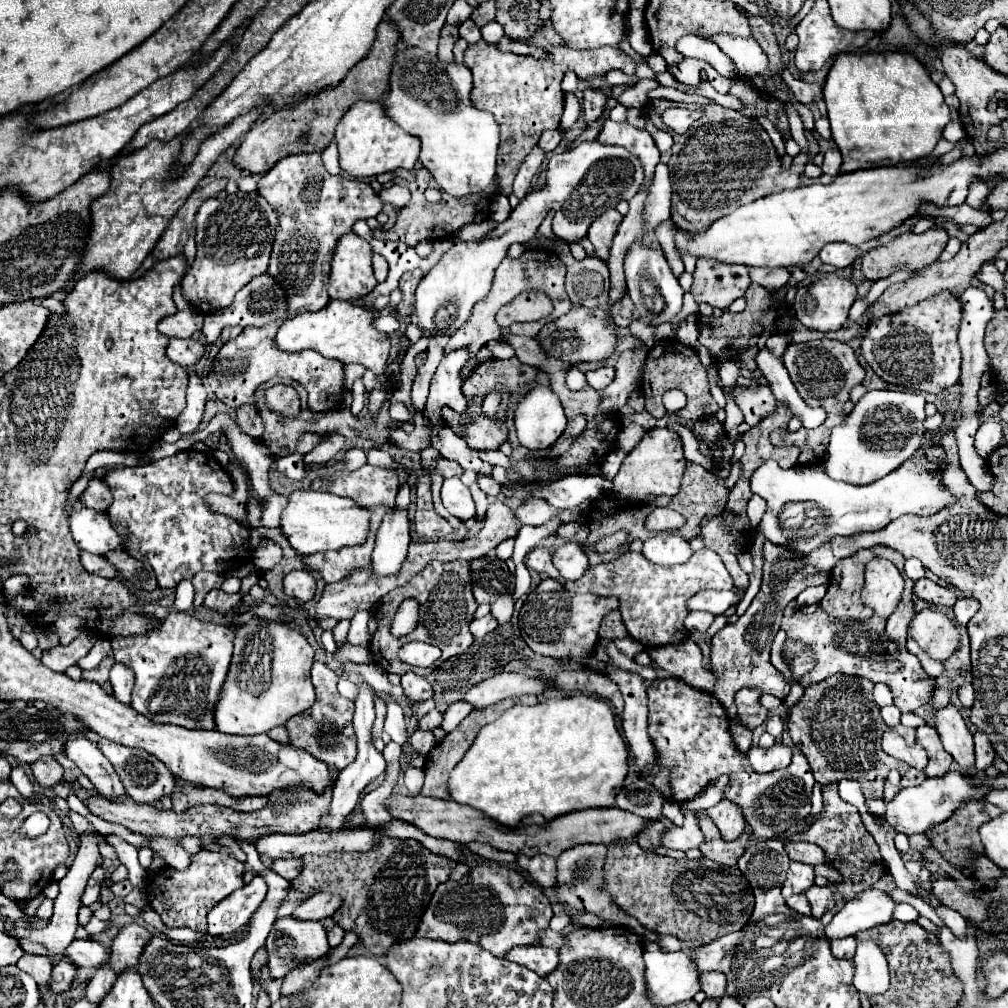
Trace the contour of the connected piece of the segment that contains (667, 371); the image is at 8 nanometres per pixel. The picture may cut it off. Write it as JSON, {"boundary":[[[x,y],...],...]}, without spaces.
{"boundary":[[[668,338],[668,340],[660,340],[648,354],[648,370],[642,370],[642,392],[646,398],[646,412],[652,414],[654,418],[664,418],[668,412],[662,404],[662,394],[668,390],[682,390],[688,398],[688,404],[684,406],[682,412],[678,412],[678,416],[684,416],[684,420],[694,422],[700,420],[704,416],[716,414],[718,412],[718,404],[714,402],[712,394],[710,394],[710,384],[708,384],[708,376],[704,366],[698,360],[698,354],[692,346],[684,346],[680,344],[676,338]]]}

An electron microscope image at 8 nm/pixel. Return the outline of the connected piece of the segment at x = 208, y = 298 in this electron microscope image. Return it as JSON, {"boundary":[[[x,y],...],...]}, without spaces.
{"boundary":[[[238,192],[226,200],[210,198],[202,204],[196,216],[196,260],[182,280],[182,294],[204,316],[224,310],[232,304],[238,290],[252,278],[266,274],[268,258],[272,252],[278,214],[258,192]]]}

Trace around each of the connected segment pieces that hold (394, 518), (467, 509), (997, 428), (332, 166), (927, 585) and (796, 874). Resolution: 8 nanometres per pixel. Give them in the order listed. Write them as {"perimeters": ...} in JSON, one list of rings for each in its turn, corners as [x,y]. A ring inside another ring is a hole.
{"perimeters":[[[[406,510],[386,512],[372,552],[372,568],[380,576],[390,576],[400,570],[410,544],[410,520]]],[[[456,476],[444,480],[442,504],[452,516],[458,516],[462,520],[468,520],[470,516],[474,516],[474,500],[470,496],[470,490]]],[[[982,422],[974,440],[978,456],[982,460],[988,460],[988,454],[992,454],[1000,444],[1002,444],[1002,426],[998,422]]],[[[334,142],[322,152],[322,162],[324,162],[324,166],[330,174],[340,174],[342,172],[340,166],[338,166],[338,154],[336,152],[338,152],[338,148],[336,148]]],[[[920,578],[914,584],[914,594],[930,604],[942,604],[942,606],[952,606],[958,600],[958,594],[946,586],[940,586],[928,578]]],[[[792,862],[786,882],[782,886],[782,896],[788,898],[792,894],[806,892],[812,884],[814,884],[814,868],[808,864],[802,864],[802,862]]]]}

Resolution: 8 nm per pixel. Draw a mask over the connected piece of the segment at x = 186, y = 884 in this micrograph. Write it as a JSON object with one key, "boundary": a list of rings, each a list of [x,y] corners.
{"boundary":[[[200,850],[192,856],[192,862],[186,870],[172,870],[164,868],[160,874],[154,872],[146,878],[146,894],[152,910],[156,910],[168,928],[190,928],[196,932],[206,932],[208,922],[206,914],[214,908],[220,900],[228,894],[244,886],[244,864],[238,862],[230,854],[214,852],[214,850]]]}

